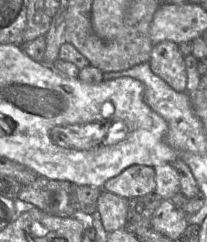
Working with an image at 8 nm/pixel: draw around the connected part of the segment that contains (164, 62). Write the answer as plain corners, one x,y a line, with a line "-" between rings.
162,41
154,44
149,65
152,72
177,92
186,92
187,72
178,44

